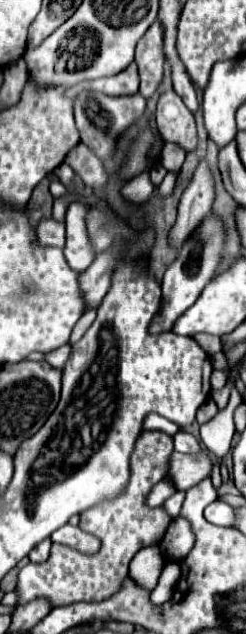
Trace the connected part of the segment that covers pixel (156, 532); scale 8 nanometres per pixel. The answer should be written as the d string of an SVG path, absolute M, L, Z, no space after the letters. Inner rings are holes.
M143 431L135 443L135 453L131 453L131 481L127 481L125 493L119 493L115 501L103 501L103 505L93 505L87 513L81 513L79 527L85 533L95 535L101 541L101 549L93 555L81 553L67 545L53 543L51 555L45 563L29 563L19 573L19 605L45 597L53 607L69 605L77 601L103 601L121 589L123 579L129 573L129 563L133 555L147 545L157 545L171 523L171 517L161 509L149 509L145 497L155 483L167 473L167 461L173 453L173 437L161 431Z

